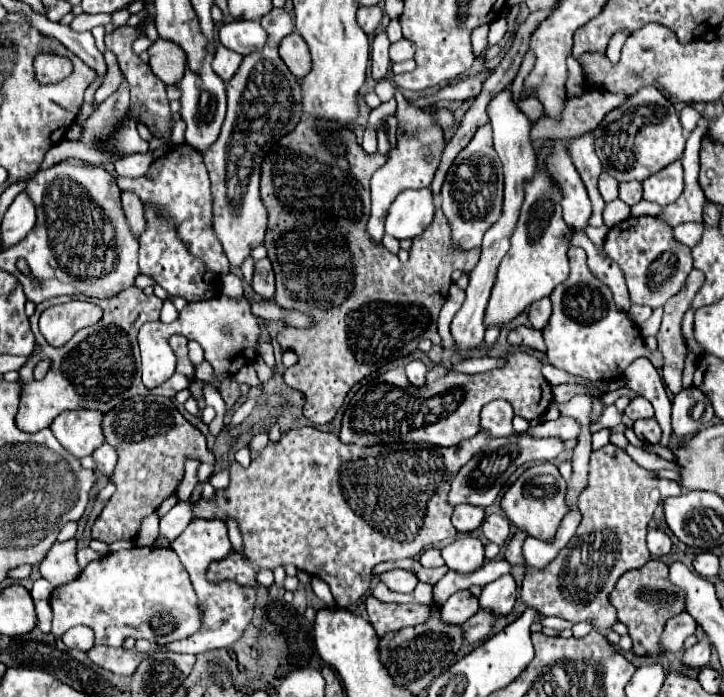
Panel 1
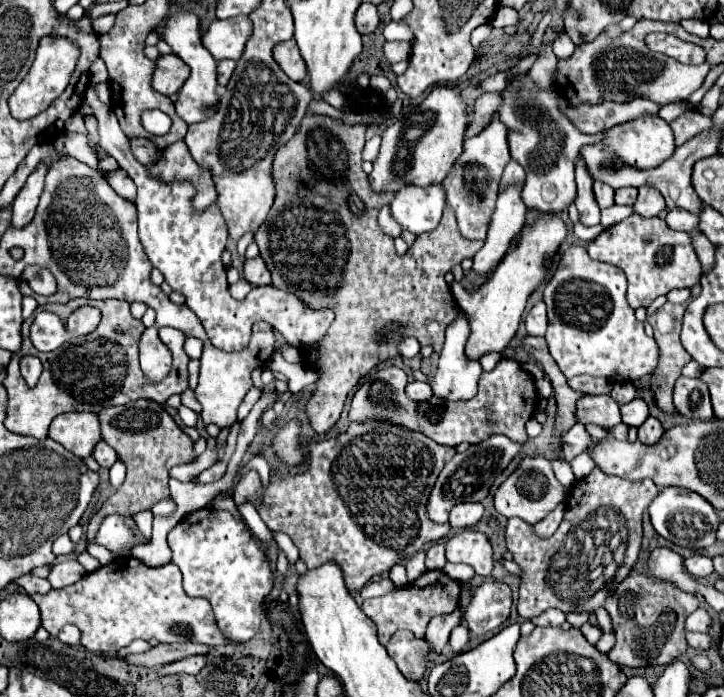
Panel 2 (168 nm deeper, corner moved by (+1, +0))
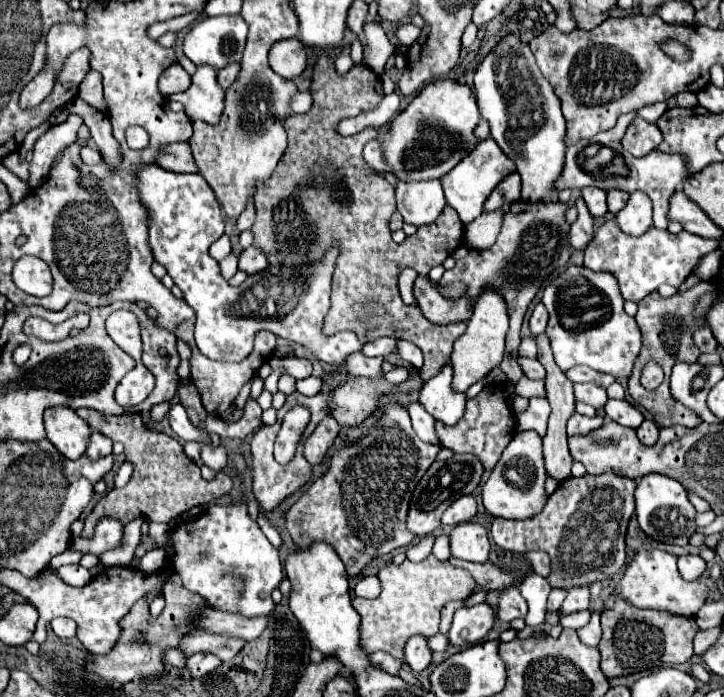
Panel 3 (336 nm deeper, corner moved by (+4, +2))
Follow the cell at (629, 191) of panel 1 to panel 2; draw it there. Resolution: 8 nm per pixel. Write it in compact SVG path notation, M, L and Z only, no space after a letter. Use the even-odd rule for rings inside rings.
M619 188L615 190L615 204L625 204L631 206L637 198L637 190L635 188Z

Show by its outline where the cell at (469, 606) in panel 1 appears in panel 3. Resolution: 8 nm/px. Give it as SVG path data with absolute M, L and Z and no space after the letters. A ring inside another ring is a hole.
M412 636L404 648L404 660L414 672L422 672L432 662L432 652L426 644L426 636Z

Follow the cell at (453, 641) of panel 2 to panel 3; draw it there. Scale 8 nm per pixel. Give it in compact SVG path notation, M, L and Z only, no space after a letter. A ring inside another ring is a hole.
M436 634L436 636L432 636L430 640L428 640L428 646L432 648L432 652L444 652L444 650L448 650L448 646L450 646L450 642L448 642L448 636L446 634Z

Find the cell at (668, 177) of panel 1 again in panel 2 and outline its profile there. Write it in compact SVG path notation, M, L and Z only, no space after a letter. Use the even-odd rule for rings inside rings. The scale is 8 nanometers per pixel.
M641 186L639 196L633 204L633 212L643 218L653 218L665 208L665 200L651 186Z

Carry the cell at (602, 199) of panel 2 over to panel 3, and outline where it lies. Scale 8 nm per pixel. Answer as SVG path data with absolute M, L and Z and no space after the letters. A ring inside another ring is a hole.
M582 188L582 198L586 200L586 206L594 218L604 216L608 212L606 192L602 192L600 188Z

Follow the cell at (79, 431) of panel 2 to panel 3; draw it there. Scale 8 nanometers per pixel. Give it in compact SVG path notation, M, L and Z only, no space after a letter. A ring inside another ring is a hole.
M54 406L44 412L46 438L70 460L78 460L86 452L90 426L68 406Z

